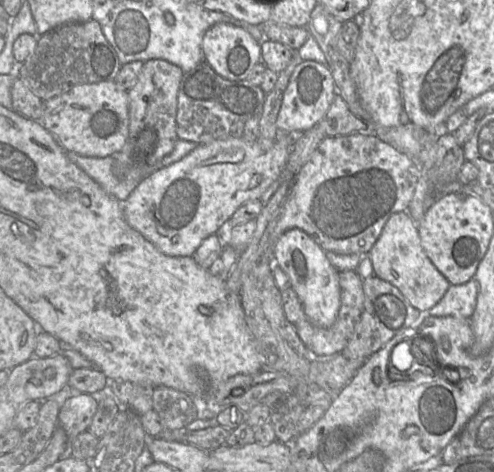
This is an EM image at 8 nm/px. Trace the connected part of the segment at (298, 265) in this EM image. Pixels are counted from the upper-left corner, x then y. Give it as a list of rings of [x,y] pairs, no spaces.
[[[293,228],[284,232],[273,245],[274,264],[287,274],[291,288],[302,303],[307,318],[320,327],[330,327],[340,308],[339,271],[332,266],[325,251],[303,230]]]

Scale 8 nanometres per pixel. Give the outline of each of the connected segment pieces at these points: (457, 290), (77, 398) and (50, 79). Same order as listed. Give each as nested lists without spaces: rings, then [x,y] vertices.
[[[474,278],[464,284],[450,285],[441,300],[430,309],[430,316],[470,319],[476,308],[478,290]]]
[[[74,392],[60,403],[58,425],[68,437],[68,446],[79,433],[88,430],[96,409],[96,400],[90,394],[82,392]]]
[[[91,18],[85,22],[63,24],[39,36],[34,52],[27,60],[19,64],[19,71],[20,77],[34,94],[46,101],[68,91],[75,85],[114,80],[121,66],[115,49],[102,32],[100,22],[96,18]]]

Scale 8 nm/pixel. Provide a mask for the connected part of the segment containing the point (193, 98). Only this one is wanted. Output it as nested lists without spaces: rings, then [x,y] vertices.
[[[202,61],[194,69],[183,74],[179,91],[176,116],[176,132],[180,140],[198,144],[225,139],[230,136],[234,122],[259,117],[262,114],[266,93],[260,86],[248,80],[228,80],[218,75]]]

